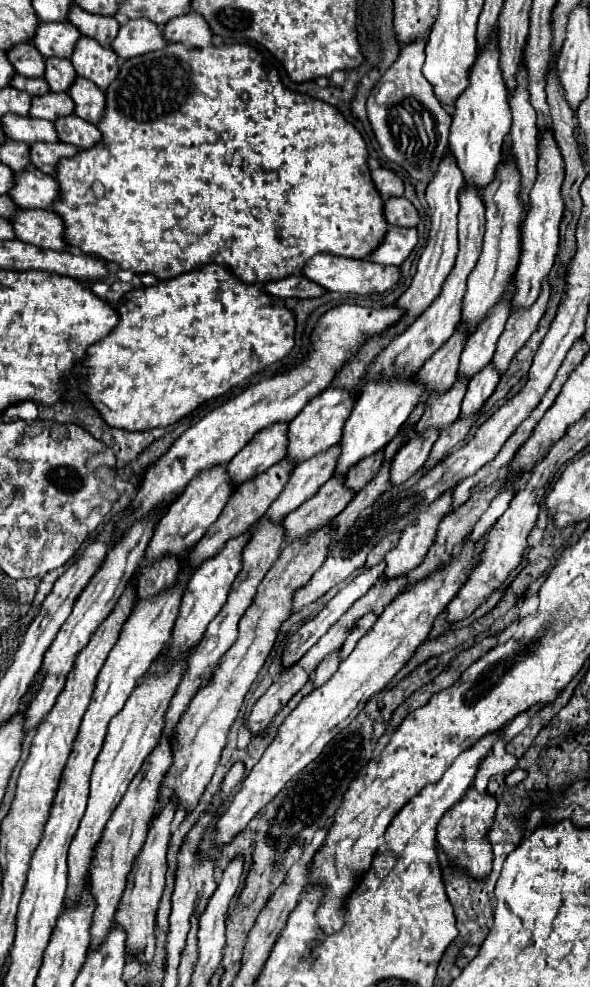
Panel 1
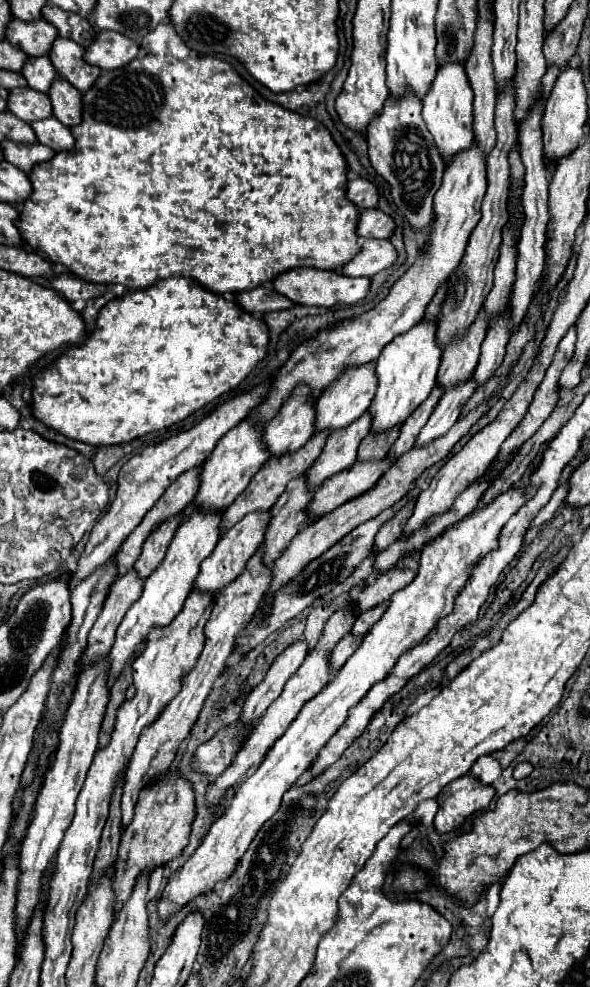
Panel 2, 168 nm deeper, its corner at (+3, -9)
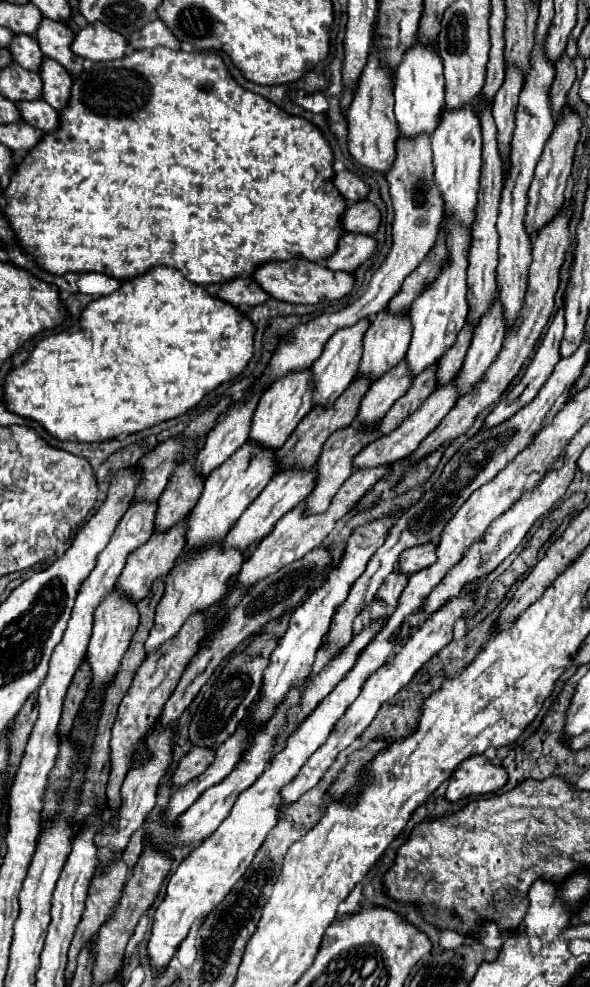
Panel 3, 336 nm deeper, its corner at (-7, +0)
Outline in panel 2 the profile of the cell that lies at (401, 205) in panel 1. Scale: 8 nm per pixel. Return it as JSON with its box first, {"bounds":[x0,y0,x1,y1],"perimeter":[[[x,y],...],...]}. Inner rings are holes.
{"bounds":[358,209,396,239],"perimeter":[[[366,209],[360,211],[360,221],[358,221],[358,235],[364,239],[390,239],[396,231],[396,221],[386,215],[380,209]]]}

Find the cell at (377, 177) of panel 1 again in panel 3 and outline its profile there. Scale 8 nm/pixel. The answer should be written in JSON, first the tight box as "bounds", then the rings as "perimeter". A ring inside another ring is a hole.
{"bounds":[332,172,368,202],"perimeter":[[[336,172],[332,182],[346,202],[358,202],[360,198],[364,200],[368,194],[368,186],[364,184],[364,180],[352,172]]]}

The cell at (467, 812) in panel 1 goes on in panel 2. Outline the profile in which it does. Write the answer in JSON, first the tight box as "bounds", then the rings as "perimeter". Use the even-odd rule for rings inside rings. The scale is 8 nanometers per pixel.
{"bounds":[434,773,494,835],"perimeter":[[[470,773],[452,781],[438,795],[438,813],[434,819],[436,833],[448,835],[462,827],[462,823],[478,811],[488,809],[494,797],[492,785],[482,785]]]}

